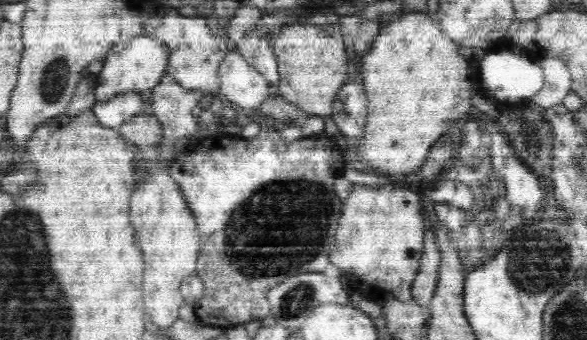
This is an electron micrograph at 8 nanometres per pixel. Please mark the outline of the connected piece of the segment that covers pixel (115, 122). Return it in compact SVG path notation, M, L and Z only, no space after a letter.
M121 93L113 95L105 103L95 103L91 109L98 121L105 127L119 128L133 116L143 114L141 93Z

